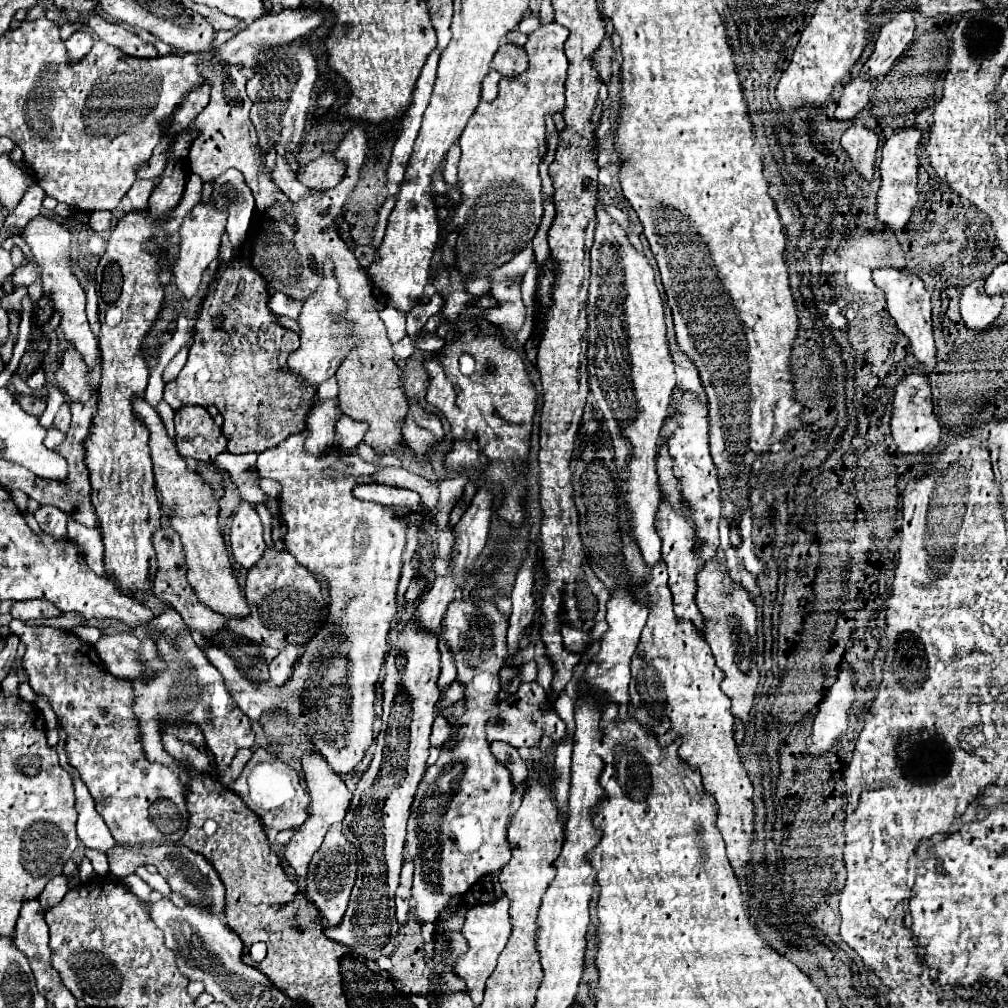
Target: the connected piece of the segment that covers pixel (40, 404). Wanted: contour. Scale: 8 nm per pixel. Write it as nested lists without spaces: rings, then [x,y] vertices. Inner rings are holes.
[[[17,394],[15,396],[17,402],[21,404],[21,408],[31,414],[31,416],[41,416],[43,410],[45,410],[45,400],[43,398],[37,398],[33,394]]]

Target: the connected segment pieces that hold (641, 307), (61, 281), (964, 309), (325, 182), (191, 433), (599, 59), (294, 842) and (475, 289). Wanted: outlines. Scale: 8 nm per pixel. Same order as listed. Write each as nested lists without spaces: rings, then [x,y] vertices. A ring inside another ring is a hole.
[[[601,202],[597,204],[597,228],[591,248],[587,322],[591,398],[603,412],[605,426],[613,436],[617,472],[623,480],[625,500],[633,518],[633,536],[639,542],[645,562],[653,566],[661,558],[661,538],[655,530],[657,506],[661,502],[655,456],[659,432],[669,412],[671,392],[675,388],[675,372],[669,358],[663,304],[653,268],[647,258],[631,246],[627,232],[607,216]]]
[[[39,214],[31,222],[27,222],[27,226],[23,230],[19,230],[19,238],[27,244],[29,252],[23,254],[25,264],[17,266],[15,272],[11,274],[13,288],[15,290],[19,286],[29,288],[29,284],[35,284],[37,278],[41,280],[43,296],[47,296],[49,302],[53,302],[53,312],[61,314],[59,332],[63,332],[65,340],[69,344],[73,344],[77,348],[77,352],[83,356],[83,360],[87,364],[87,372],[89,372],[89,382],[93,384],[93,388],[97,388],[99,378],[101,378],[101,368],[99,368],[101,350],[99,350],[99,342],[97,342],[95,334],[91,332],[87,316],[85,316],[85,292],[71,268],[71,232],[57,220]]]
[[[983,280],[971,282],[963,288],[961,294],[961,318],[967,328],[983,330],[987,328],[1001,312],[1003,298],[987,296],[983,290]]]
[[[327,154],[327,156],[311,160],[305,168],[299,168],[297,178],[307,188],[323,192],[323,190],[335,188],[343,172],[345,172],[345,166],[333,154]]]
[[[183,406],[175,412],[175,444],[181,456],[201,462],[213,462],[217,454],[225,452],[227,438],[213,422],[207,408]]]
[[[605,38],[595,56],[595,66],[597,66],[599,78],[603,82],[607,82],[611,76],[611,54],[613,54],[613,42],[611,42],[611,38]]]
[[[305,754],[301,760],[303,760],[303,770],[305,770],[305,778],[307,778],[309,794],[311,794],[309,818],[305,820],[301,832],[297,832],[285,848],[285,860],[293,868],[297,878],[303,878],[307,874],[307,866],[311,862],[311,856],[321,846],[327,828],[333,822],[341,822],[345,818],[345,812],[347,812],[349,802],[351,802],[351,794],[349,794],[345,782],[341,780],[339,774],[335,774],[335,770],[327,764],[327,760],[321,754]]]
[[[475,277],[469,280],[469,284],[467,284],[467,291],[471,292],[471,294],[475,294],[476,296],[489,290],[491,290],[491,282],[488,277]]]

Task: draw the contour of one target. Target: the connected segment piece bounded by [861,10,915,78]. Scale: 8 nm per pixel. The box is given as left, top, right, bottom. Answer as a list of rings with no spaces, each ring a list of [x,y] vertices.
[[[907,10],[899,12],[889,24],[885,24],[879,32],[879,38],[875,42],[875,48],[869,60],[861,68],[861,78],[875,78],[875,76],[887,74],[893,62],[909,46],[913,38],[913,30],[915,30],[913,14]]]

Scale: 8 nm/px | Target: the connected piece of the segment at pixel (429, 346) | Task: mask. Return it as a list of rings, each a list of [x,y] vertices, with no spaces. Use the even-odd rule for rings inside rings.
[[[423,332],[415,338],[415,344],[417,344],[417,348],[421,348],[421,350],[429,350],[429,352],[435,352],[437,348],[441,348],[441,344],[443,344],[443,340],[441,338],[437,338],[437,336],[423,336]]]

